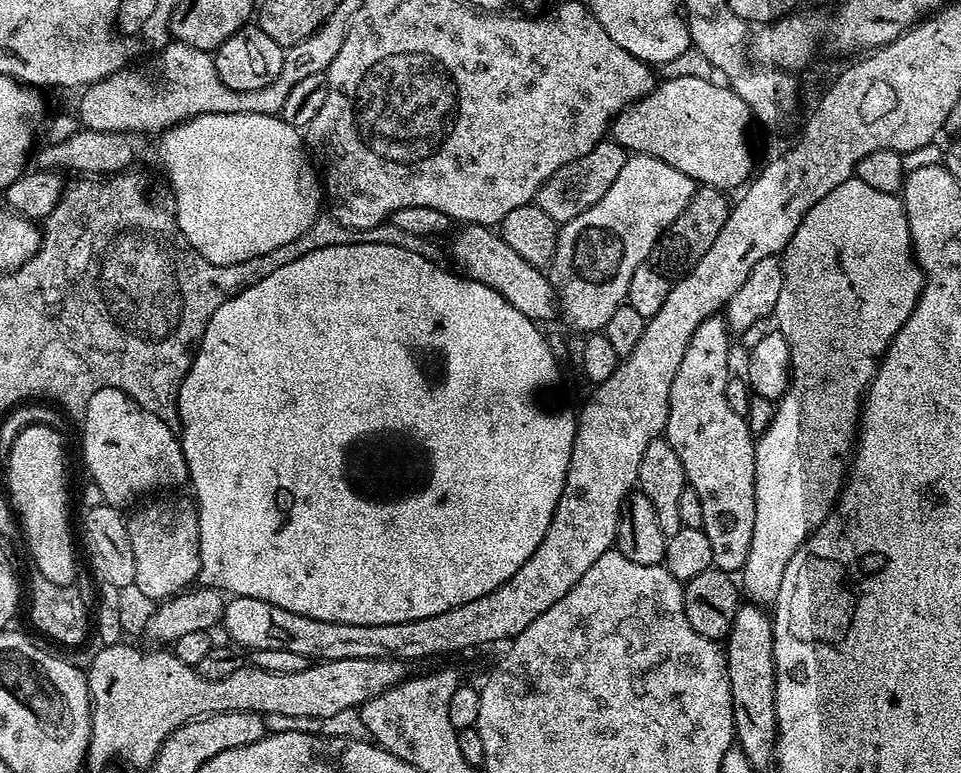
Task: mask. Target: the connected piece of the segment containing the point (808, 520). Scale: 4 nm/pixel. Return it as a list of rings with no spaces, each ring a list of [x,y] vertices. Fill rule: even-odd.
[[[850,179],[846,182],[842,182],[838,186],[834,186],[834,190],[830,190],[830,194],[826,194],[826,198],[822,198],[818,201],[813,208],[806,214],[806,218],[802,218],[802,222],[798,226],[798,230],[794,234],[794,238],[790,238],[790,242],[784,247],[782,253],[782,263],[784,266],[784,281],[782,282],[782,294],[778,294],[778,302],[776,303],[776,310],[774,313],[775,327],[786,338],[786,342],[790,346],[790,366],[792,371],[788,377],[788,389],[784,391],[783,396],[779,400],[775,401],[776,413],[774,418],[766,426],[766,430],[756,440],[756,457],[754,458],[754,538],[750,542],[750,554],[746,554],[746,562],[742,569],[742,577],[744,576],[744,584],[742,580],[742,592],[745,597],[751,603],[761,606],[775,605],[778,598],[778,590],[782,590],[782,574],[786,574],[786,565],[790,562],[790,558],[794,558],[794,550],[798,550],[798,546],[802,546],[802,542],[806,539],[815,528],[822,523],[828,513],[831,512],[835,506],[837,500],[840,498],[840,490],[844,486],[846,479],[846,473],[850,467],[850,461],[852,459],[852,453],[854,451],[854,445],[856,443],[856,437],[858,435],[858,425],[860,422],[860,414],[862,411],[862,401],[864,394],[868,390],[868,384],[872,381],[872,377],[876,375],[877,363],[884,359],[884,352],[890,346],[890,342],[894,338],[894,334],[898,334],[898,330],[902,330],[902,326],[906,322],[906,318],[910,318],[910,314],[914,310],[914,306],[918,302],[918,298],[922,294],[924,289],[924,273],[921,272],[920,267],[916,265],[916,258],[912,255],[912,239],[910,238],[910,226],[908,225],[908,219],[904,213],[904,201],[895,192],[883,192],[882,190],[874,190],[874,186],[866,186],[866,182],[862,182],[858,179]]]

